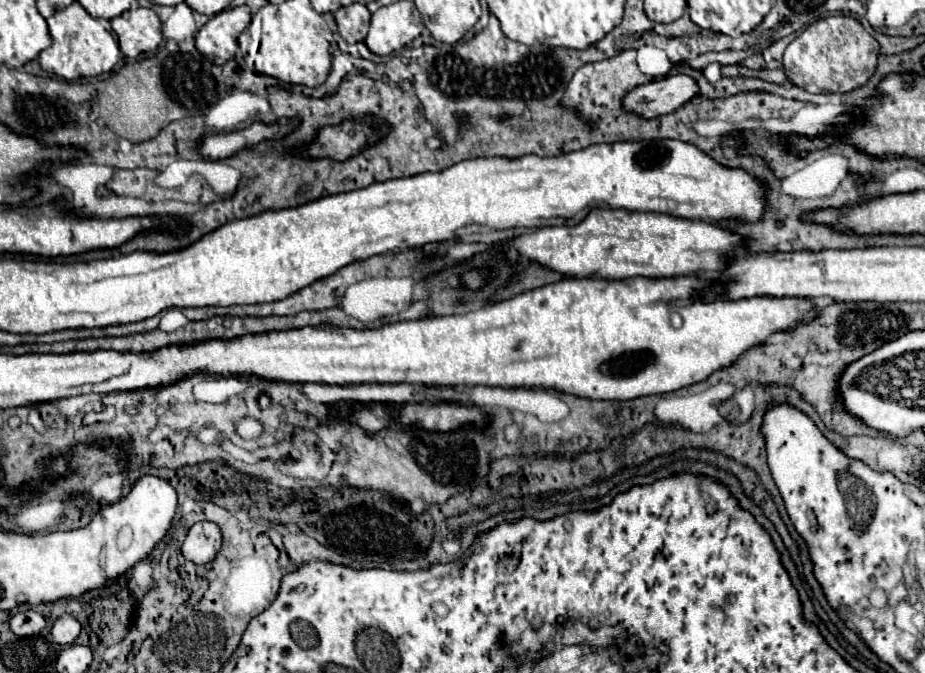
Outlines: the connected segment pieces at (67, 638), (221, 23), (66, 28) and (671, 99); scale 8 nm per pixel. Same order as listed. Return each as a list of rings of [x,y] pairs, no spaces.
[[[70,614],[60,616],[54,622],[54,626],[52,626],[52,638],[54,638],[54,642],[64,644],[64,646],[72,644],[78,638],[78,634],[80,634],[80,622],[74,616],[70,616]]]
[[[226,8],[212,16],[196,34],[196,48],[214,64],[226,64],[234,58],[238,36],[250,24],[250,8]]]
[[[78,2],[70,4],[64,10],[54,12],[48,18],[48,28],[50,28],[52,44],[50,48],[42,50],[38,56],[42,70],[48,74],[58,74],[67,81],[98,76],[98,74],[110,72],[116,66],[116,62],[122,58],[122,52],[116,44],[116,34],[112,32],[110,22],[102,18],[92,18]]]
[[[676,74],[634,88],[624,96],[624,104],[632,112],[640,112],[640,116],[662,116],[674,112],[696,94],[700,94],[698,82],[692,76]]]

